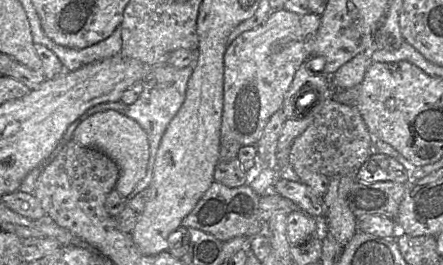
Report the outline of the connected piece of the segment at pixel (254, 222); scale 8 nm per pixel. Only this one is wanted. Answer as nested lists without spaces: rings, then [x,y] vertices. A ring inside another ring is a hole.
[[[213,180],[194,209],[182,220],[180,228],[201,230],[213,235],[223,243],[240,236],[251,239],[265,232],[265,225],[259,221],[260,198],[249,185],[229,188]]]

